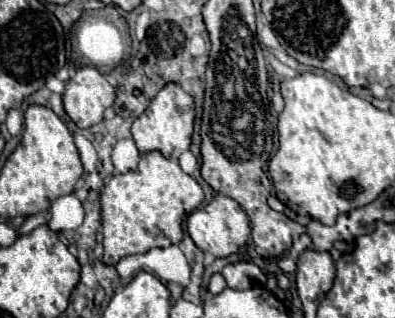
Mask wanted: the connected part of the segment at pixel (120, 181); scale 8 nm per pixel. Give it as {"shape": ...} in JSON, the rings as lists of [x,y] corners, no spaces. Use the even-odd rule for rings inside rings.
{"shape":[[[158,151],[144,153],[134,171],[114,175],[106,183],[102,203],[102,261],[116,265],[122,257],[140,255],[154,247],[178,245],[184,239],[182,217],[198,209],[204,201],[200,185],[180,169],[176,161],[166,159]]]}

